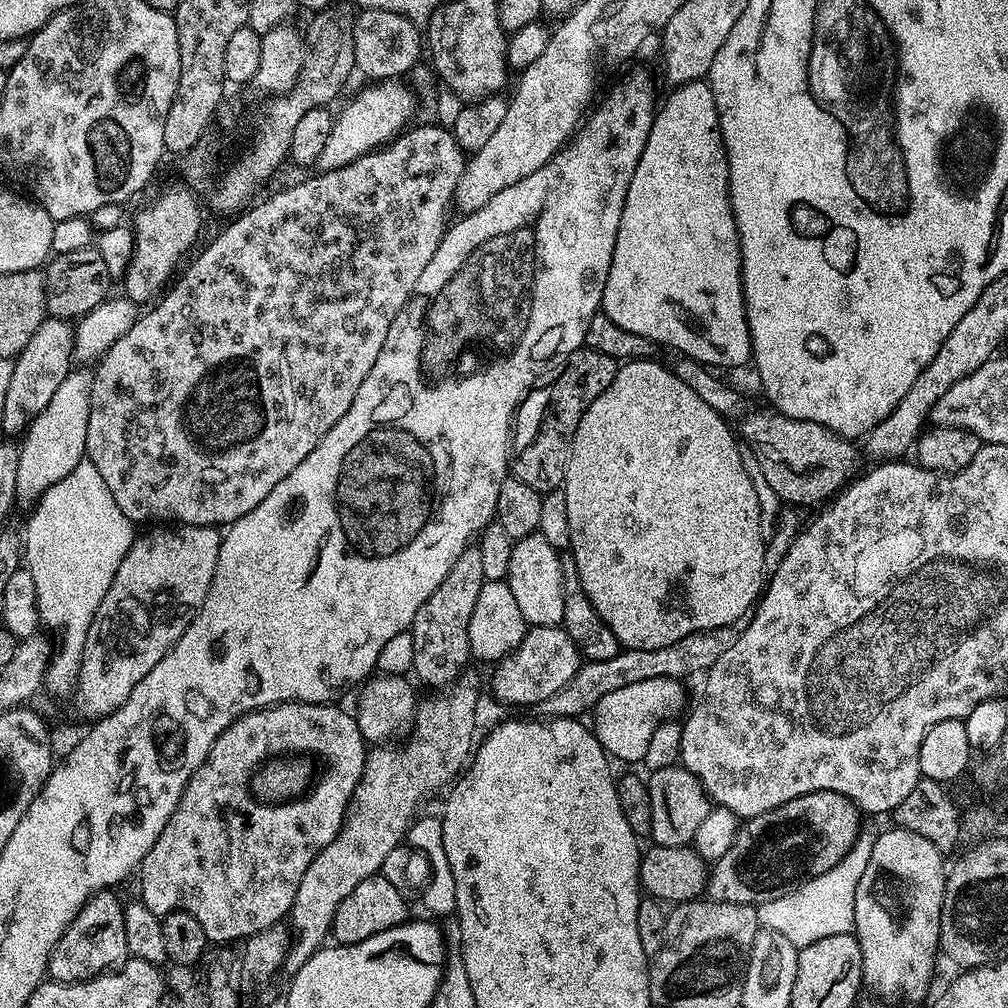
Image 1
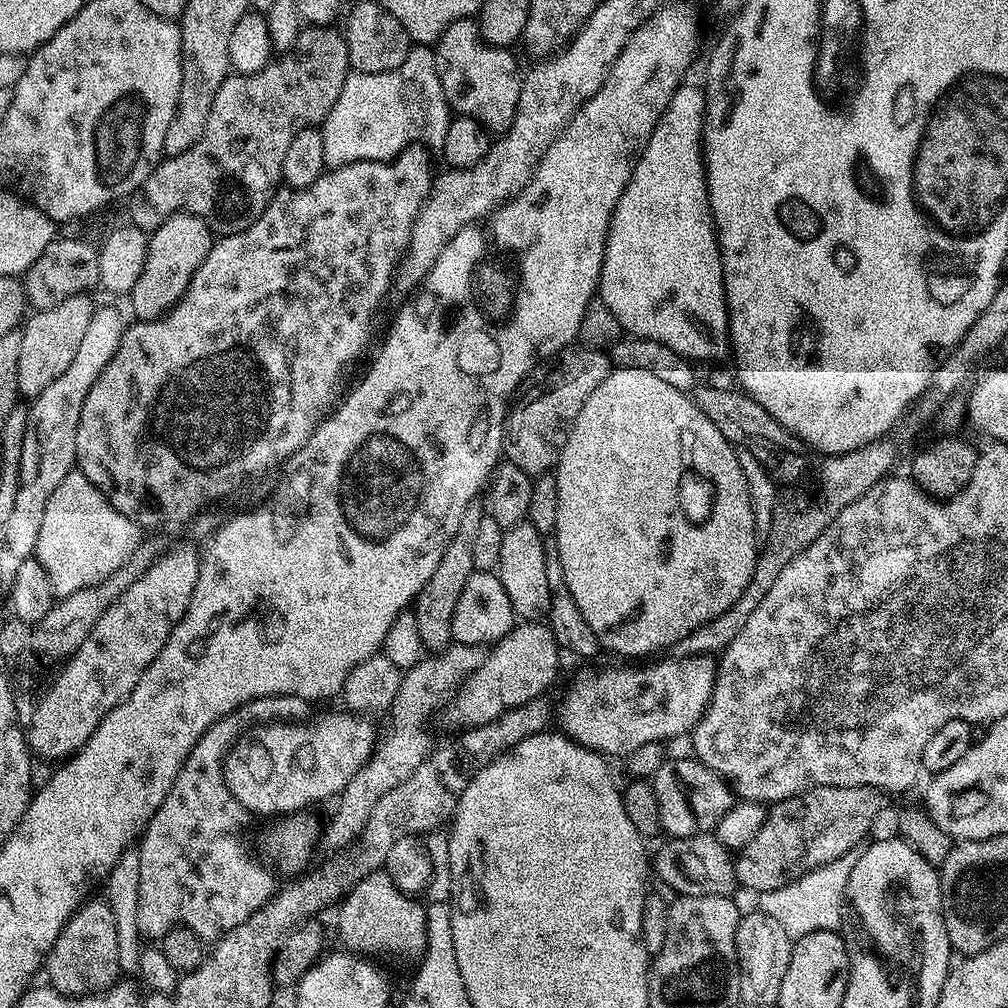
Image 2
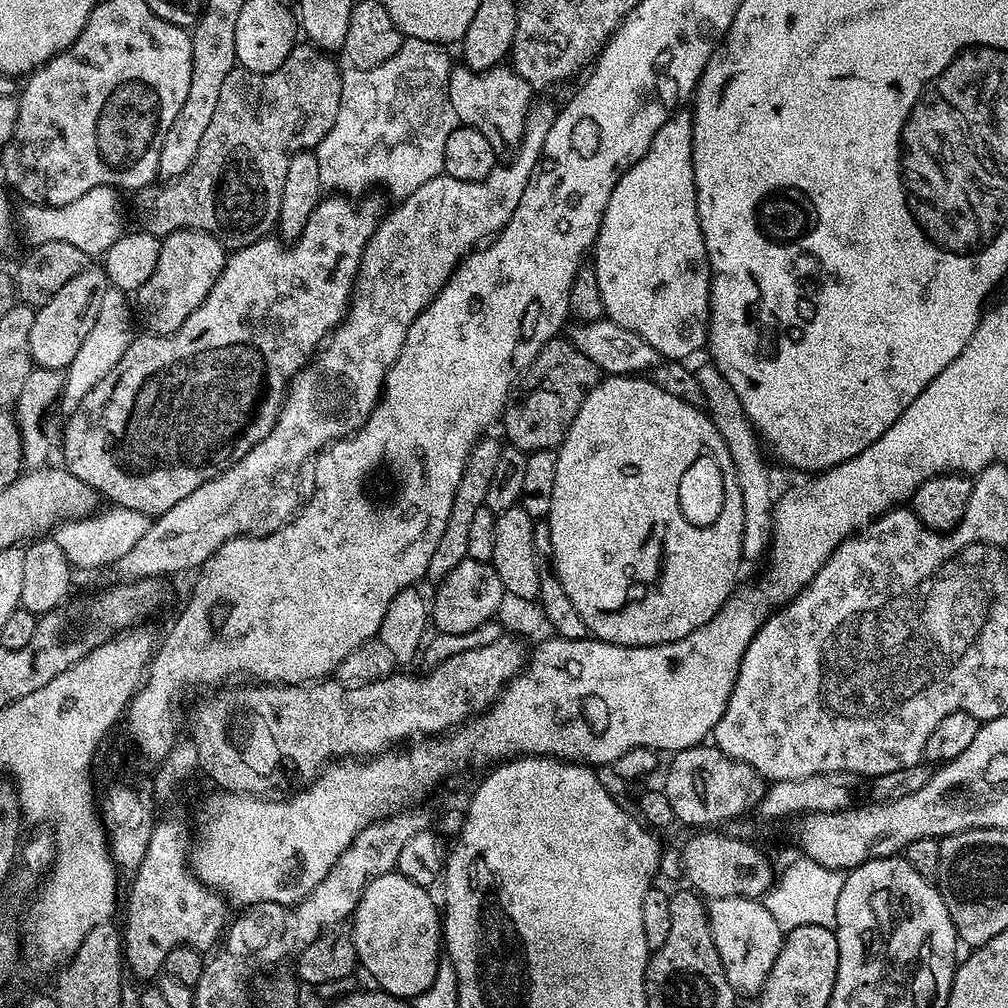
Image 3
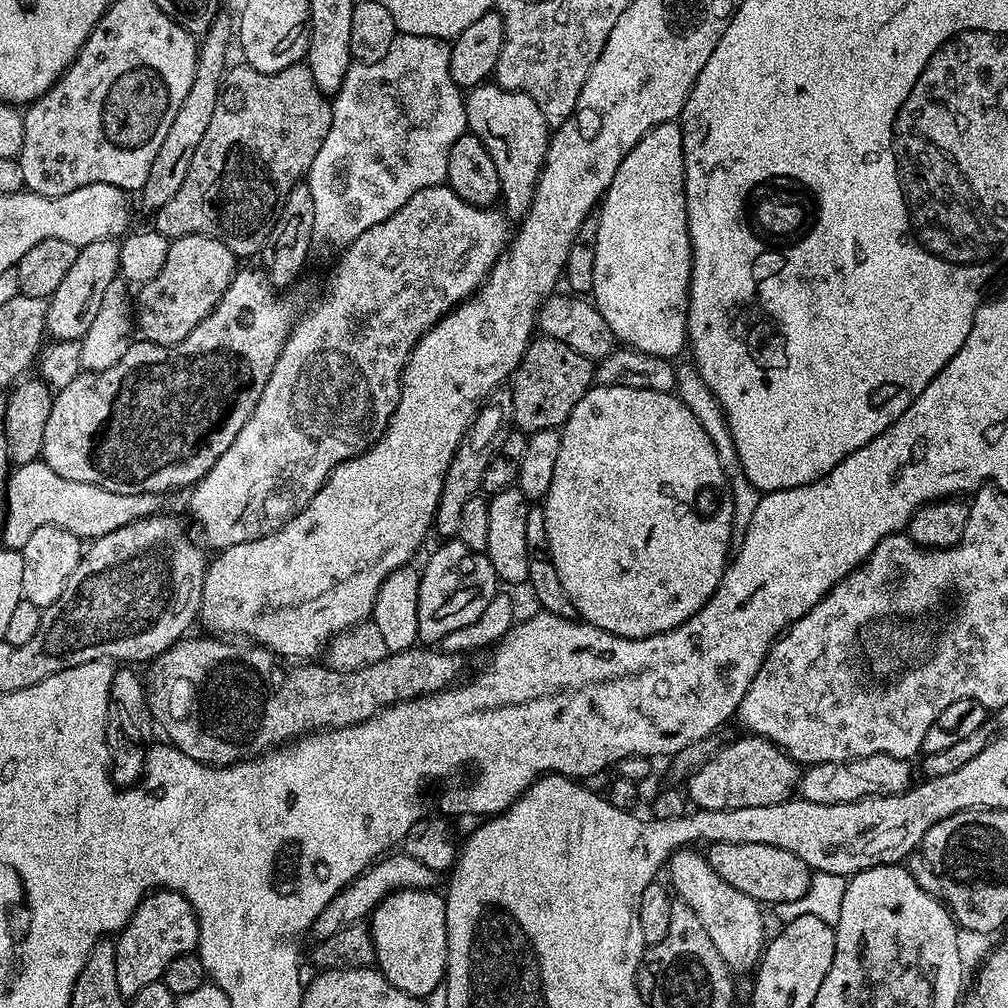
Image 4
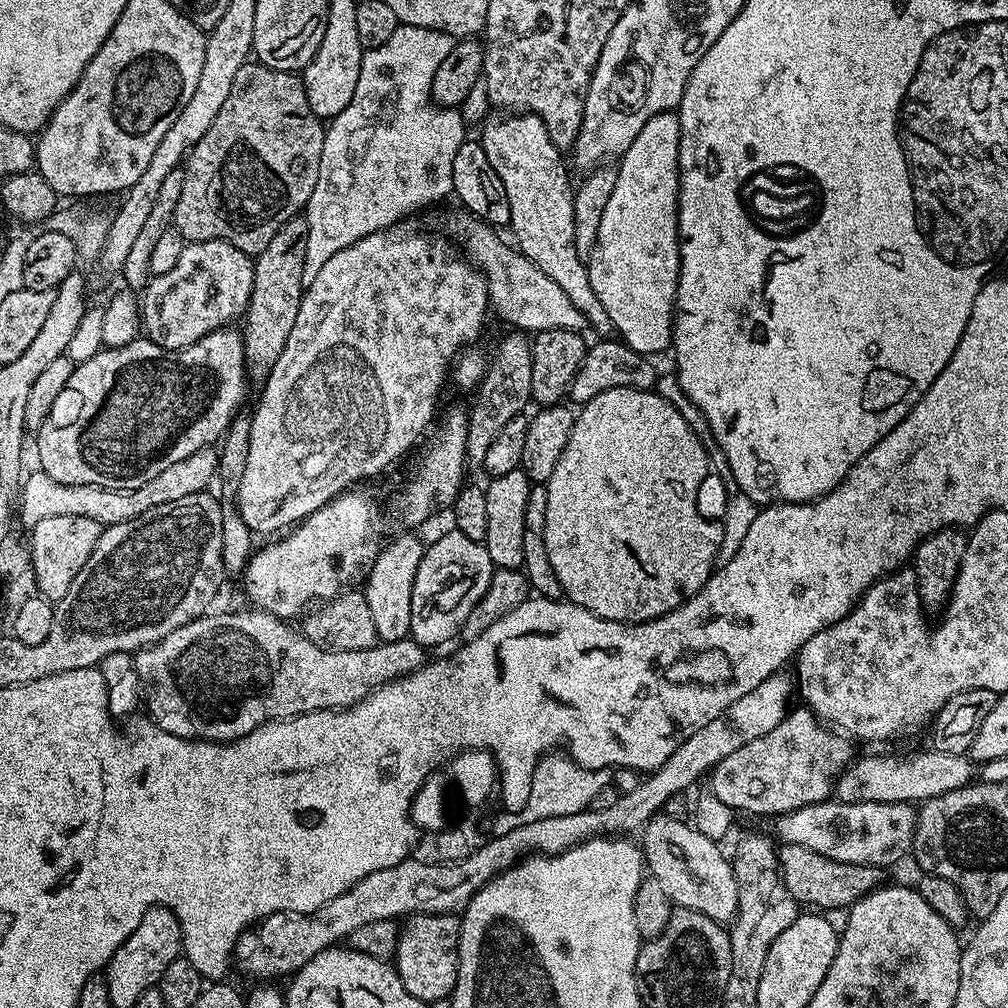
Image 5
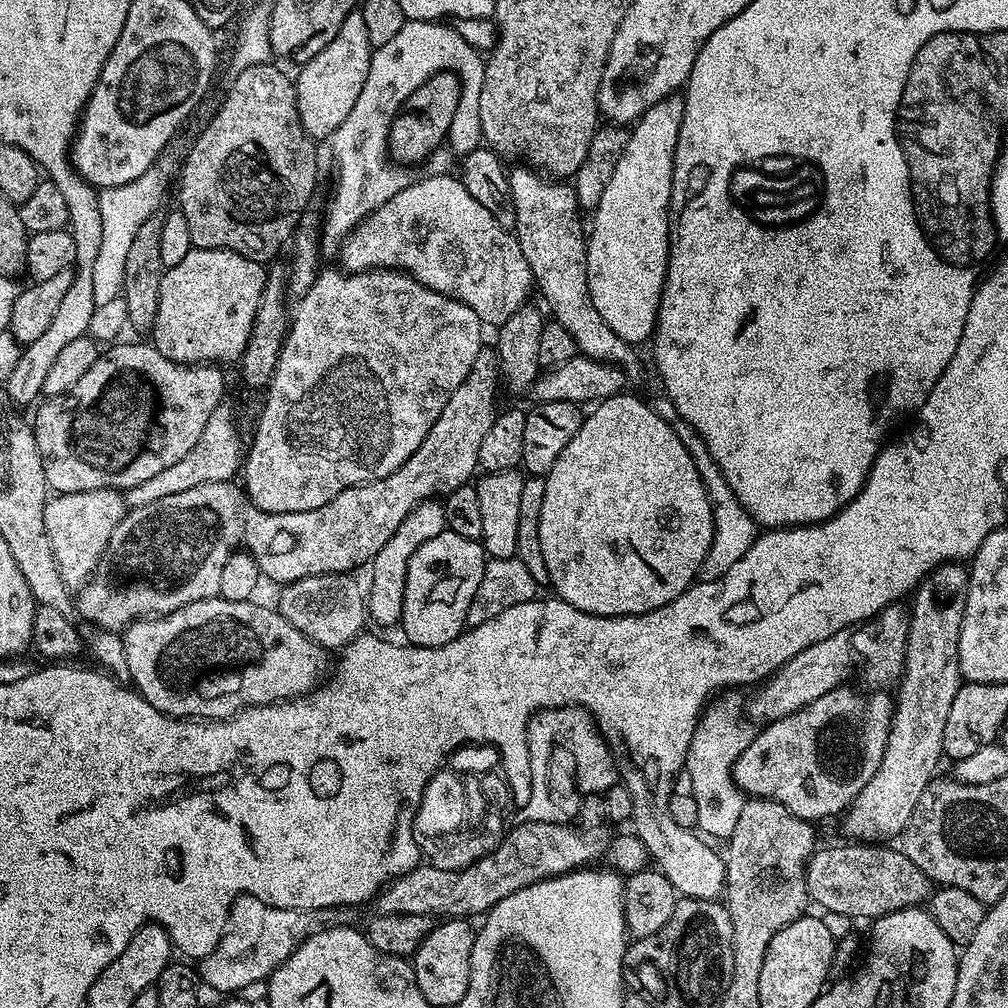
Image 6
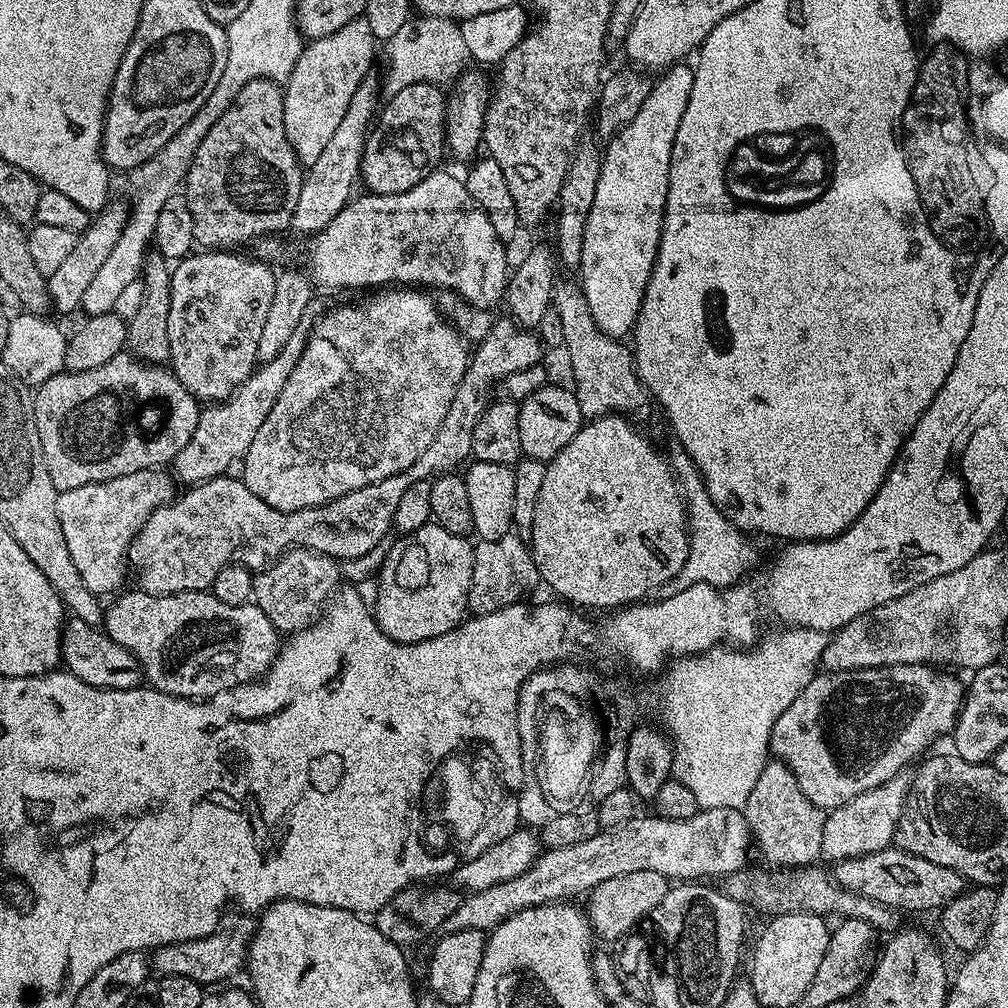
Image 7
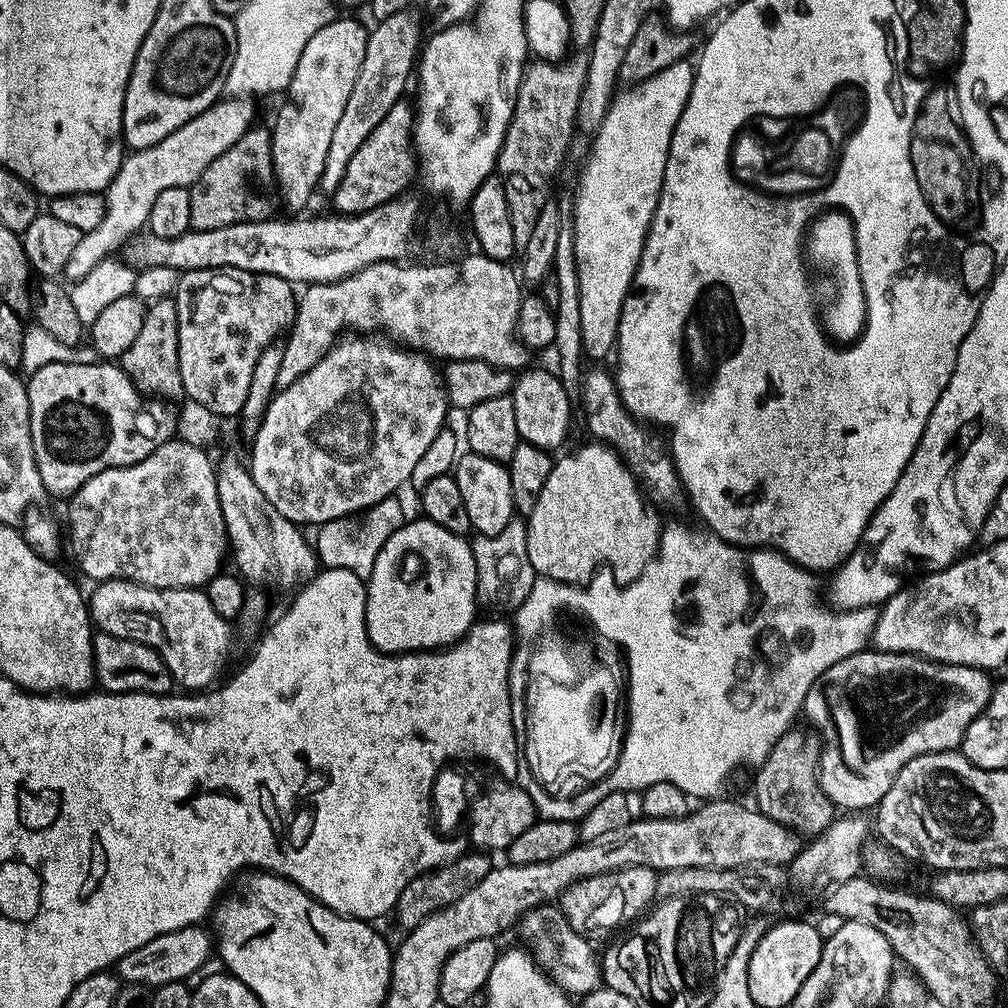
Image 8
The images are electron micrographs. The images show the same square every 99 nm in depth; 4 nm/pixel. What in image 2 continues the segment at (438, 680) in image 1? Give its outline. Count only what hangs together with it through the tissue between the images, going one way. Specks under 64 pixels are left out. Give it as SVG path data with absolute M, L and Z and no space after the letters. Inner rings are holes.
M473 502L468 505L468 509L462 514L462 522L458 522L454 538L446 546L434 574L430 574L430 582L426 582L426 586L422 586L422 590L416 595L414 611L418 622L418 634L429 653L438 652L453 643L454 606L458 606L458 598L462 598L466 582L476 571L473 553L474 533L478 531L478 518L482 518L485 514L479 503Z

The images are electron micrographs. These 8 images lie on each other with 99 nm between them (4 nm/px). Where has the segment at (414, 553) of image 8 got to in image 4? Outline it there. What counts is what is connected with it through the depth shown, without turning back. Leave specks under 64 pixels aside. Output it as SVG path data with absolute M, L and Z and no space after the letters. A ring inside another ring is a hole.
M459 538L441 544L444 545L433 550L420 572L418 634L424 642L438 642L446 638L446 634L470 626L498 595L496 571L485 553L470 550Z

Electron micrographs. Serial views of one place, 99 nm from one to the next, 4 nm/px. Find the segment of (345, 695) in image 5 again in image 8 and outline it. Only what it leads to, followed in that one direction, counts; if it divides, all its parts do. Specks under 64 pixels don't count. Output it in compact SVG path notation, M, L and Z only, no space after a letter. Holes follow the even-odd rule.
M101 580L93 588L87 597L88 611L99 631L155 648L181 689L208 690L221 679L220 671L232 648L233 625L210 606L207 591L148 588L133 580Z

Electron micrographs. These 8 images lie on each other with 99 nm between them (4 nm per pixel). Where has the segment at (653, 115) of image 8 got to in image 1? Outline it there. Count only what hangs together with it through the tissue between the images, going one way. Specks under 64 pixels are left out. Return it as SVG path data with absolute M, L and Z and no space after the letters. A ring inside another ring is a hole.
M704 80L677 85L672 92L665 102L663 99L659 105L650 130L650 138L646 138L642 158L638 158L638 170L634 170L634 178L630 178L630 190L626 190L626 202L622 206L618 238L614 242L614 258L604 287L602 312L610 318L610 322L622 326L622 330L630 330L630 334L638 334L657 346L665 344L666 347L681 352L679 354L681 357L696 360L709 369L740 368L744 363L747 365L751 361L752 339L744 309L744 291L740 273L740 239L734 222L732 203L728 197L728 155L720 133L718 110L714 102L712 87Z

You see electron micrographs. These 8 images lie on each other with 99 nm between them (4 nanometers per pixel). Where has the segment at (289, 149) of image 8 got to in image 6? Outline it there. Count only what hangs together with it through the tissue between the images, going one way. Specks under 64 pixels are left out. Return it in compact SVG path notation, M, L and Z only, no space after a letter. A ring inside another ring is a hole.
M359 10L346 14L342 26L338 26L338 34L314 54L295 73L296 109L298 118L306 130L306 134L317 142L327 141L346 122L346 114L354 107L358 94L362 94L362 86L366 83L366 74L370 74L370 58L373 54L370 37L366 34L366 18L362 18Z

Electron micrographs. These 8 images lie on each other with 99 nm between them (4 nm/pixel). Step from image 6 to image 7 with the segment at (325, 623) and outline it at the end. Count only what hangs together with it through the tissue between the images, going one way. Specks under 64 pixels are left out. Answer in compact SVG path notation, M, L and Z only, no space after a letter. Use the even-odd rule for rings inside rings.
M301 547L283 553L279 559L265 572L255 573L252 600L266 614L266 618L270 618L277 632L291 634L305 631L320 619L326 605L341 587L341 565L331 556Z

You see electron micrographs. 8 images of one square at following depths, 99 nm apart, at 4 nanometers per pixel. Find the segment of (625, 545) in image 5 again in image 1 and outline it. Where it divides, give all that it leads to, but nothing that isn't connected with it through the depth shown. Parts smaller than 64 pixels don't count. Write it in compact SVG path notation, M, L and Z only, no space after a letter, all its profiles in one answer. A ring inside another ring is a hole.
M656 358L629 360L617 367L614 382L610 382L610 386L606 386L606 390L602 390L602 394L598 394L598 398L594 398L594 402L590 402L590 406L578 422L578 430L574 430L562 485L562 490L566 494L566 514L570 517L570 553L572 552L572 560L576 563L574 575L580 581L586 598L590 598L594 610L598 610L602 622L606 622L606 626L614 634L621 649L662 650L662 646L674 646L674 642L686 638L686 634L698 634L699 632L709 632L715 628L731 628L739 625L753 611L754 605L759 601L762 595L762 581L766 576L764 571L766 532L760 529L762 519L758 506L758 494L754 494L754 482L750 478L750 474L746 472L745 457L740 455L741 445L738 443L733 429L732 432L728 429L729 421L725 417L719 416L710 406L706 406L706 402L702 402L702 398L698 398L698 394L694 394L694 390L690 390L690 386L686 386L686 382L682 382L682 378L675 371L670 372L663 368L658 361L659 359ZM674 438L714 438L714 440L720 438L720 442L714 442L712 446L718 448L718 444L720 444L720 450L724 452L724 454L720 454L720 462L732 462L732 480L718 484L718 478L712 478L712 474L716 470L710 470L710 474L702 472L704 474L704 476L700 476L702 484L698 484L698 476L696 476L698 496L702 498L702 502L706 496L718 498L718 490L720 490L720 504L714 504L714 500L710 500L710 504L686 504L684 502L686 496L694 498L692 494L696 490L694 488L688 490L688 482L678 482L676 474L680 472L680 468L678 468L680 464L670 462L670 458L666 458L666 456L680 456L680 458L696 456L694 452L676 454L674 450L710 448L710 442L702 446L696 442L690 442L690 444L680 442L678 444L678 440L676 440L676 446L674 444L670 446L670 442L674 442Z

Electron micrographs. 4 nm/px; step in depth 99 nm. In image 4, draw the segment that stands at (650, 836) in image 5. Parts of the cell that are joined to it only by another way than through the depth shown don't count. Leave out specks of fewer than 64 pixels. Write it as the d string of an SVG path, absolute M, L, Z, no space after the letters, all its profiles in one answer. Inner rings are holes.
M677 849L669 857L666 868L670 876L669 885L681 903L690 906L694 914L701 919L706 934L714 942L729 969L753 969L759 963L760 955L766 943L764 936L764 920L761 905L741 891L736 890L716 871L709 866L707 857L703 853L696 853L695 849Z

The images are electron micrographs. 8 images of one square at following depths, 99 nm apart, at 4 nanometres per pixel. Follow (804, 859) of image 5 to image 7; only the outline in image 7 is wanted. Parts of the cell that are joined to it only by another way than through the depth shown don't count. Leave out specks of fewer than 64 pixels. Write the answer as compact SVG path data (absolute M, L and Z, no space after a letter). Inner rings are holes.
M889 846L877 852L867 852L858 858L839 861L835 868L834 879L837 884L874 902L882 902L882 906L900 914L945 908L966 891L963 874L946 866L938 866L926 858L918 858L899 846Z

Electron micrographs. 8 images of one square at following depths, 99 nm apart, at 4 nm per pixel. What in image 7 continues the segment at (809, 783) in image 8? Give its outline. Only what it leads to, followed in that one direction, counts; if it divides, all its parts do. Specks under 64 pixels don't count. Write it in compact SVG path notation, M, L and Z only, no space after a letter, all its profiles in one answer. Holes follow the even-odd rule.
M769 762L764 765L742 811L748 828L752 831L755 847L760 847L761 854L772 863L769 865L792 870L797 866L815 865L821 859L825 809L814 806L806 798L806 794L802 794L787 764Z

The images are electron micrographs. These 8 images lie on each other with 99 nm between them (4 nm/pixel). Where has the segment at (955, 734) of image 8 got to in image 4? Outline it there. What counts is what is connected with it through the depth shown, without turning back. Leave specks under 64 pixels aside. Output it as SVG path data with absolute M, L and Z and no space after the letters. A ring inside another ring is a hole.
M751 734L711 753L708 761L687 777L686 795L700 810L726 810L742 806L781 804L797 791L801 769L781 749Z

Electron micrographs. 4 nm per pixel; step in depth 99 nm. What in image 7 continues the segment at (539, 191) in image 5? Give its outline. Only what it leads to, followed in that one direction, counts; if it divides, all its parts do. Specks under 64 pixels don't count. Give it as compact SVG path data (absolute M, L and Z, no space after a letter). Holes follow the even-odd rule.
M557 283L552 289L552 307L558 310L558 319L562 322L562 352L568 355L568 364L572 367L571 383L578 398L578 410L582 410L584 417L615 414L636 422L650 419L654 401L636 372L633 349L617 337L607 336L598 330L579 283Z

